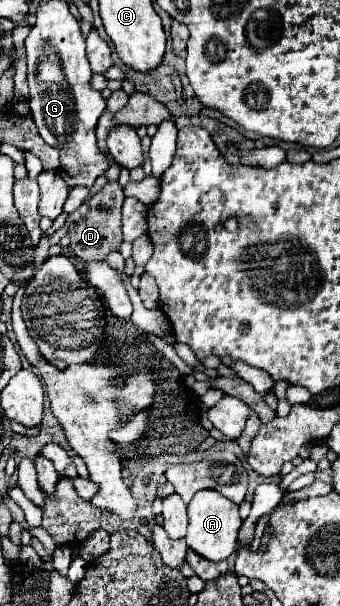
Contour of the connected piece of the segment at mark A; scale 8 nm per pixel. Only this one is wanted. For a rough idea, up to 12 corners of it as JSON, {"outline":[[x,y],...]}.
{"outline":[[216,490],[188,504],[186,542],[220,562],[236,550],[238,504]]}

